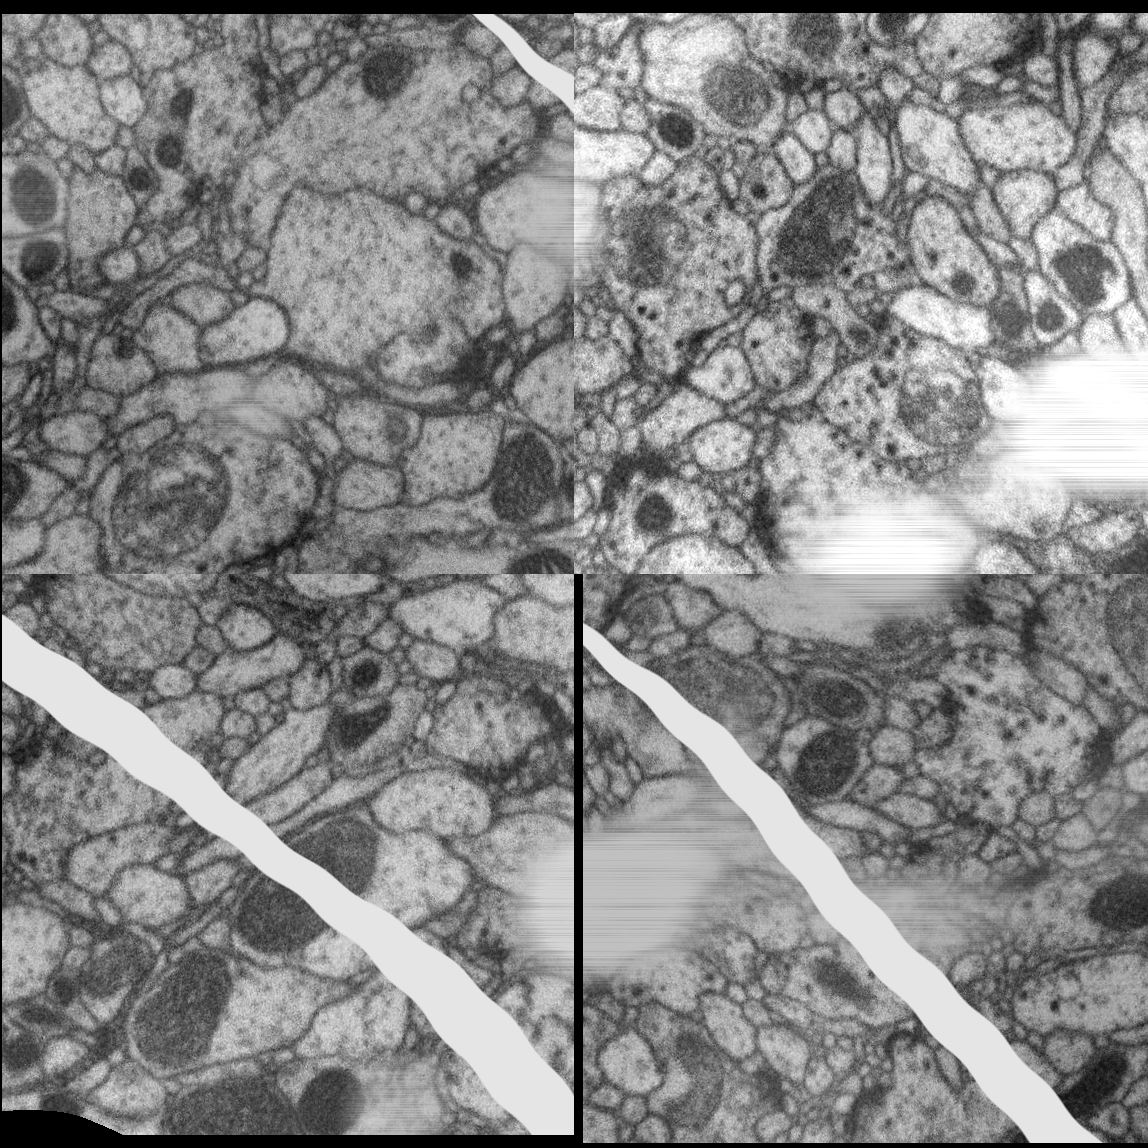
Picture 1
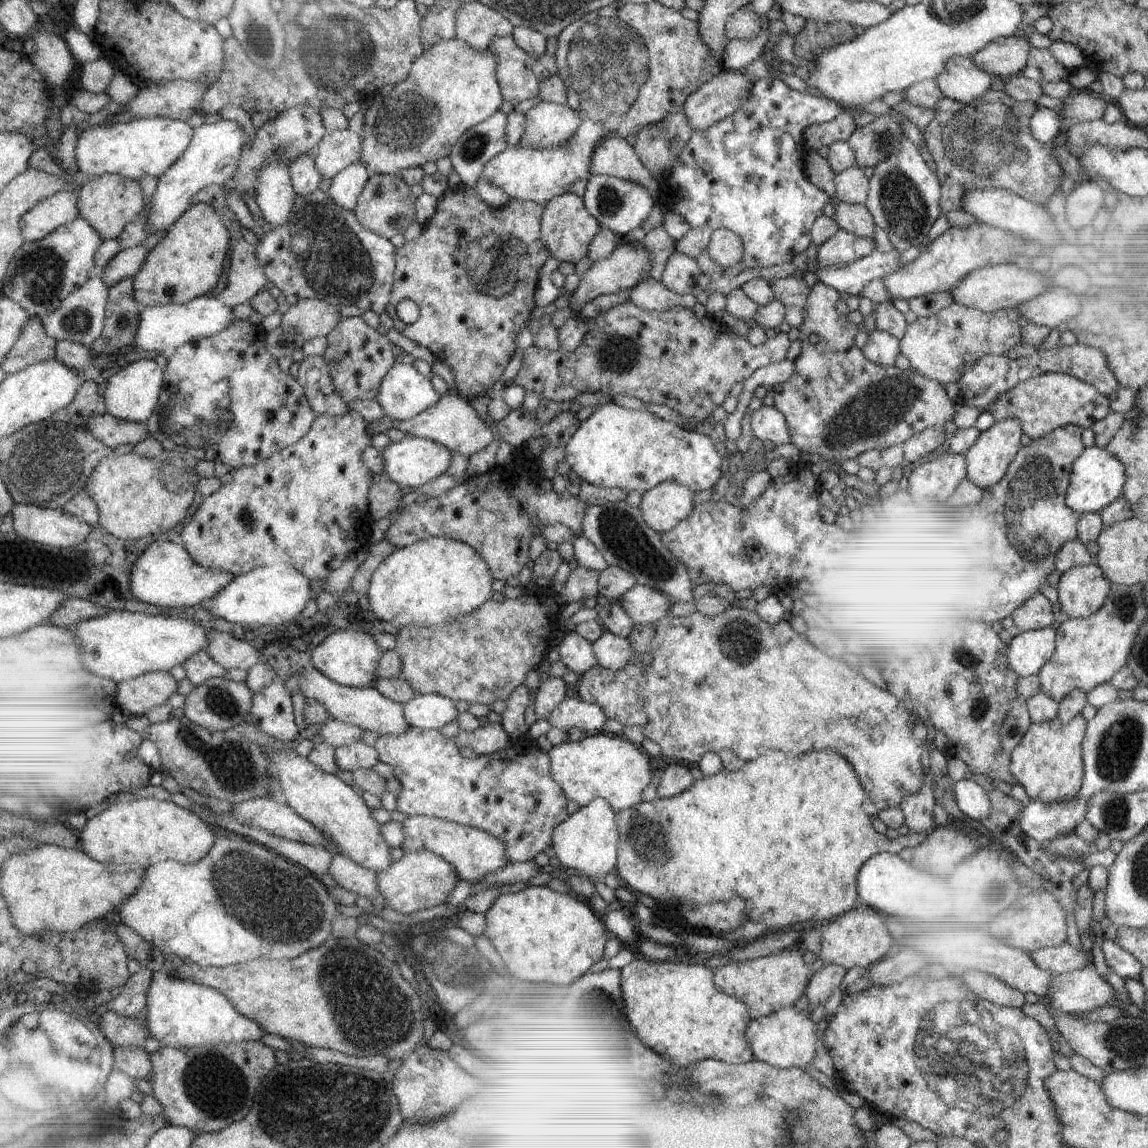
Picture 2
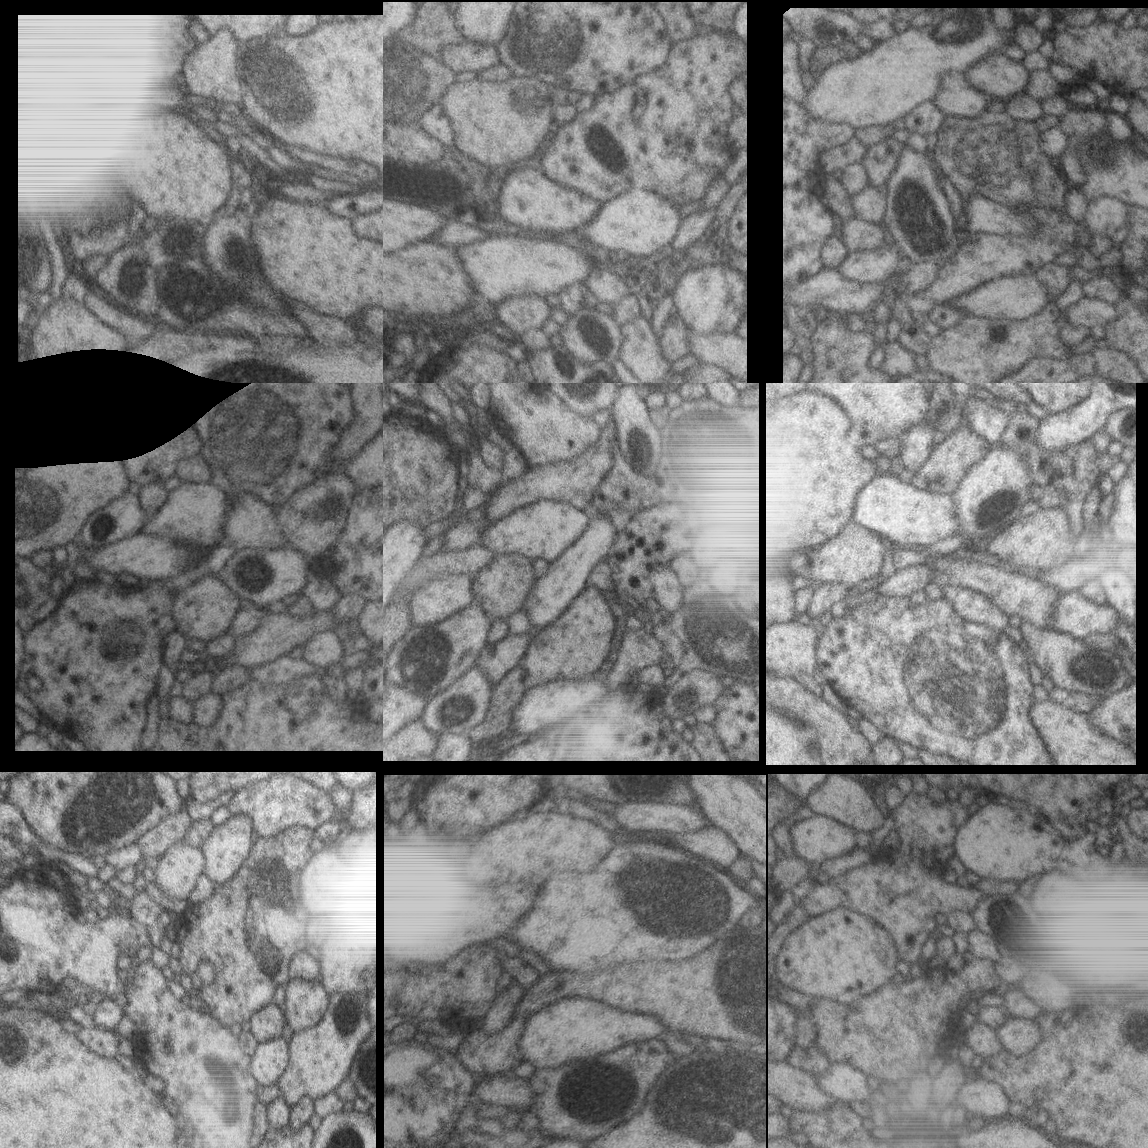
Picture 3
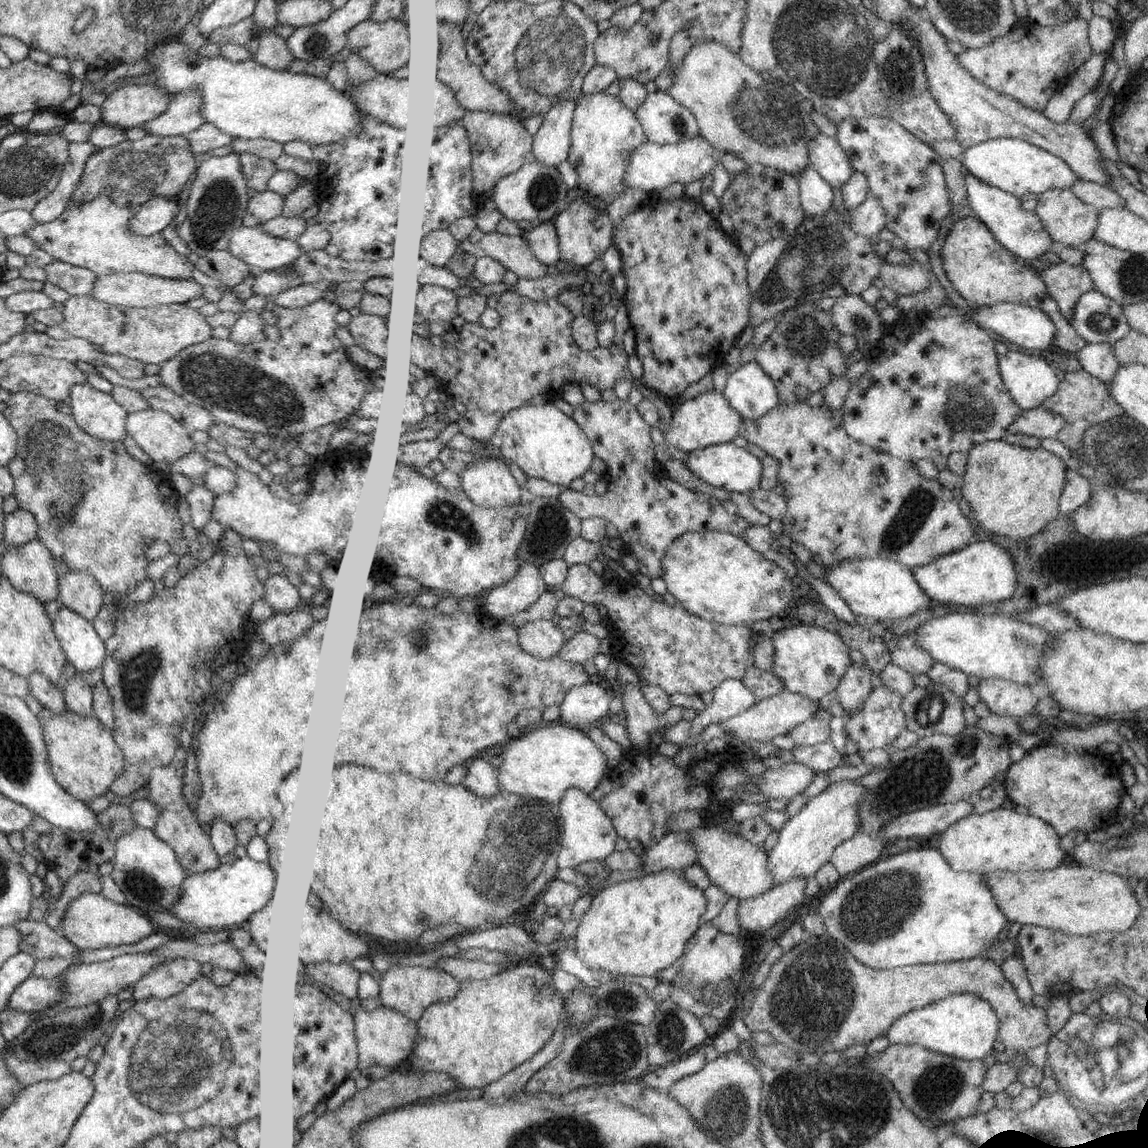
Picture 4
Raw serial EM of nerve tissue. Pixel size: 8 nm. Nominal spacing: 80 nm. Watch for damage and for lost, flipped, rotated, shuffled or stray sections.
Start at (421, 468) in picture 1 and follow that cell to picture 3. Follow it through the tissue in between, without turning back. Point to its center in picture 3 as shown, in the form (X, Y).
(309, 254)

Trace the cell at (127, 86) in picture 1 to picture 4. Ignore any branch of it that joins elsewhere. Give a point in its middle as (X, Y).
(78, 640)

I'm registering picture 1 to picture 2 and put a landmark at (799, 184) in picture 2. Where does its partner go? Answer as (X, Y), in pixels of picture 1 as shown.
(953, 746)

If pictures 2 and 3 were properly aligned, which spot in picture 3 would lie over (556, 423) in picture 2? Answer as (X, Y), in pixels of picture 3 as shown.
(941, 814)

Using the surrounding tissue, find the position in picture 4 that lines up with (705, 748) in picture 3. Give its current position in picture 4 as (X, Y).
(842, 382)

